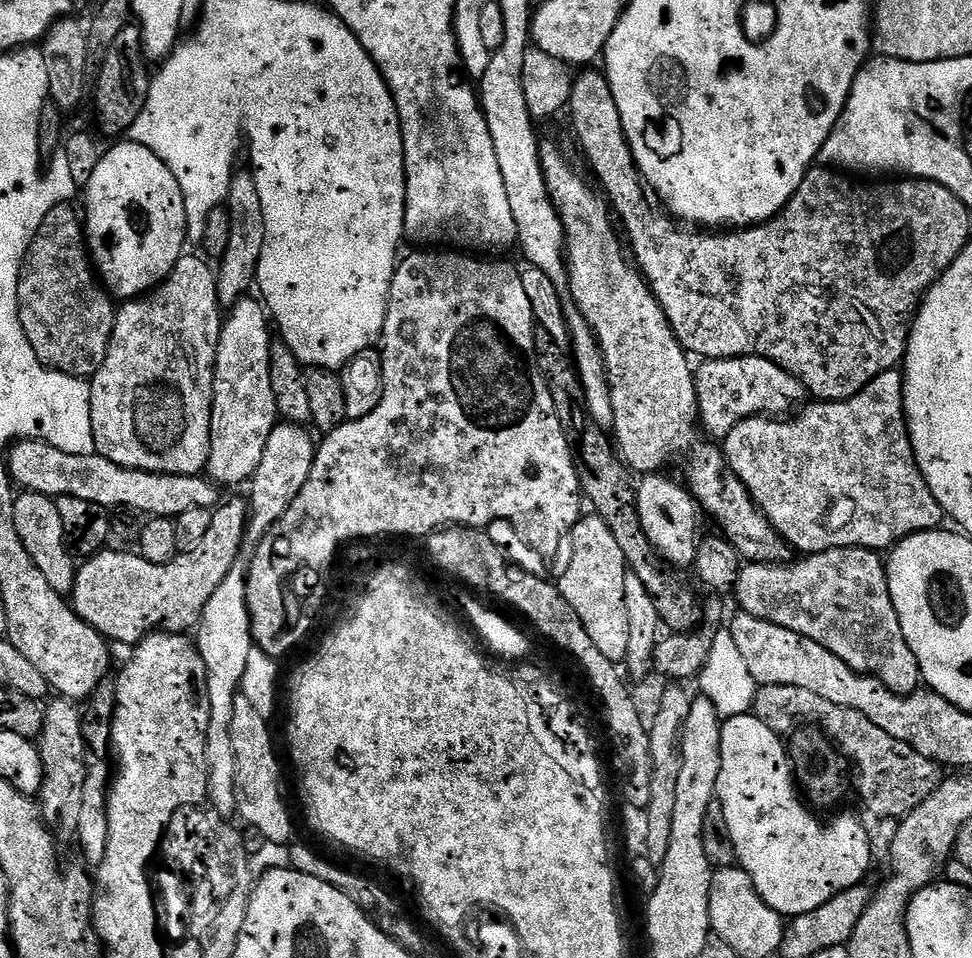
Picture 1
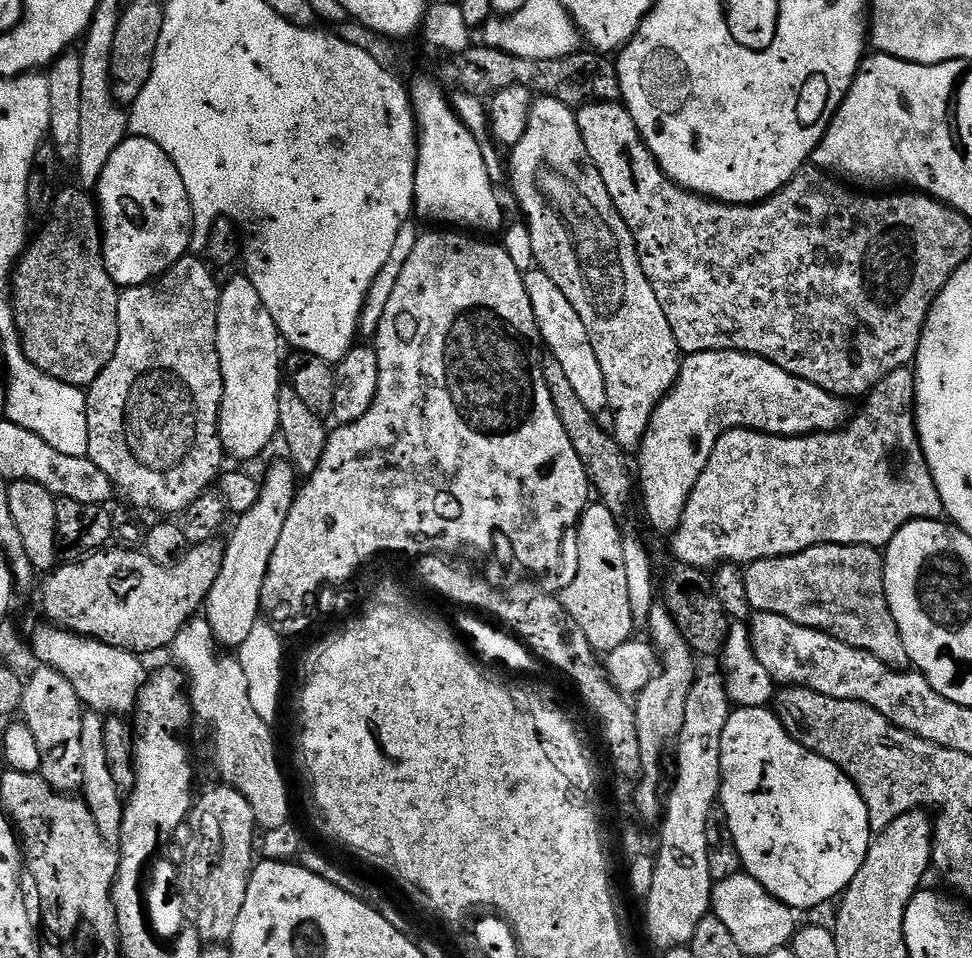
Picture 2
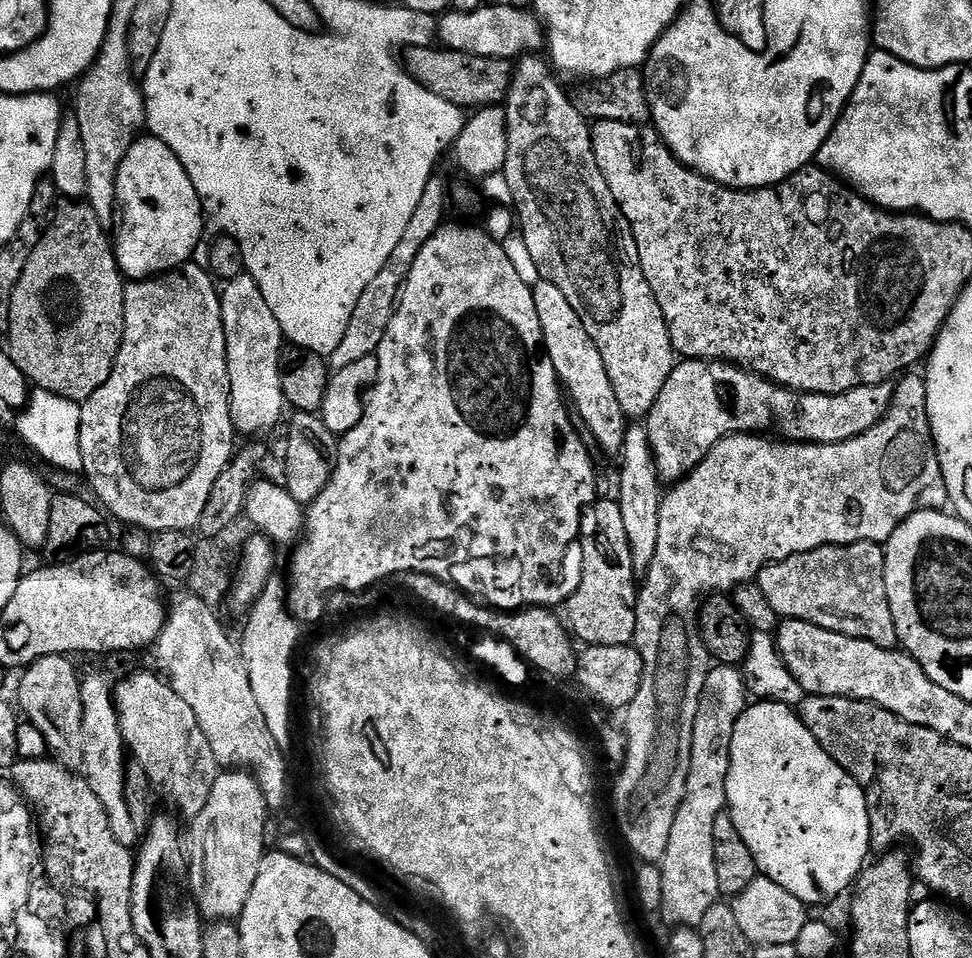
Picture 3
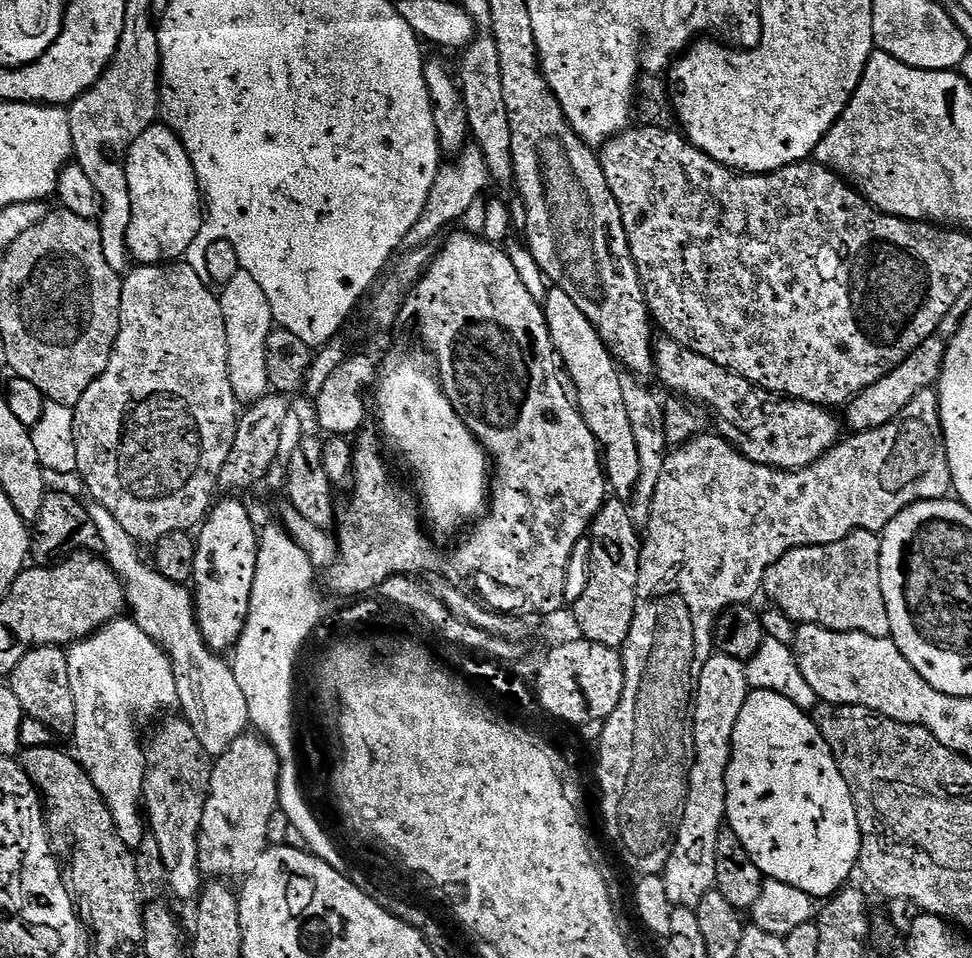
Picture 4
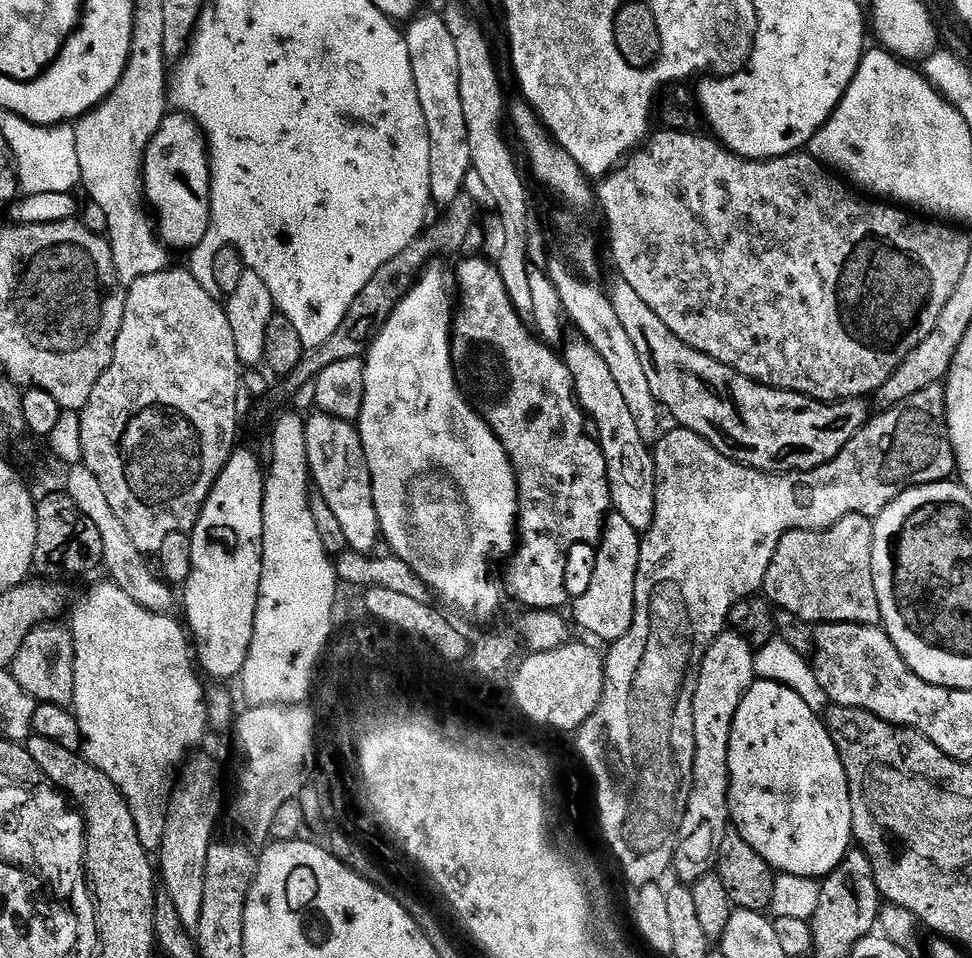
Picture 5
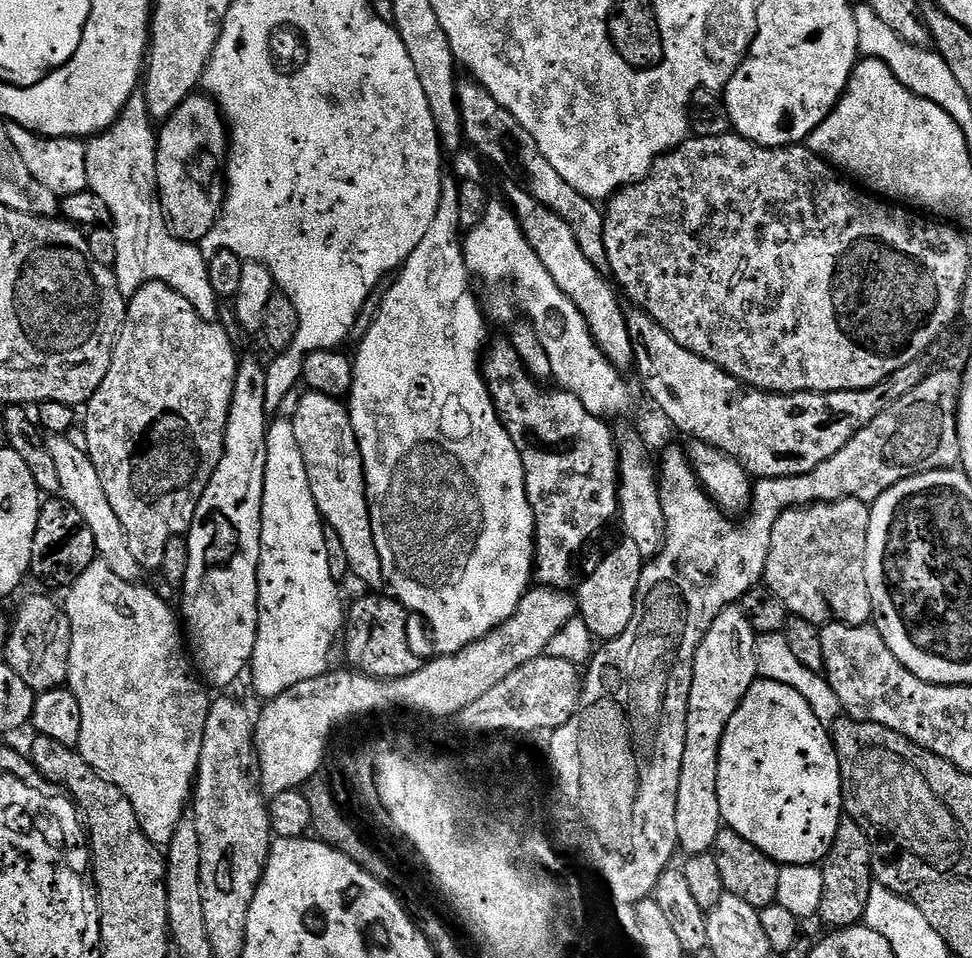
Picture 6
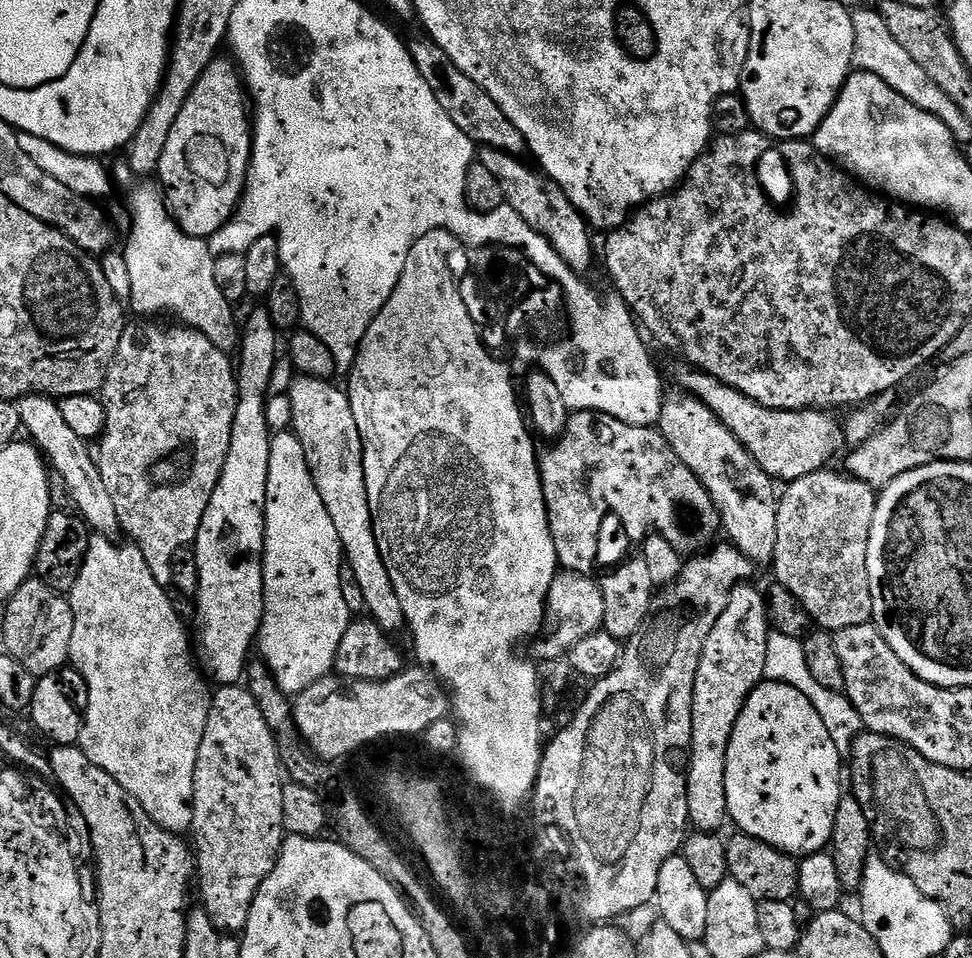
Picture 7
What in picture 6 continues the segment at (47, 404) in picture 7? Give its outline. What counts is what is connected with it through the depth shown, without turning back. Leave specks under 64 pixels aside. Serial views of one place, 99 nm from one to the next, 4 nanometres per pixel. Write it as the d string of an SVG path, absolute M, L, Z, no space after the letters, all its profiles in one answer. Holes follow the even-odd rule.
M67 436L47 437L49 452L55 461L55 469L59 473L59 481L62 482L60 496L68 501L82 518L86 518L86 526L94 533L96 543L96 555L104 561L118 578L122 578L131 584L141 579L142 569L134 554L130 554L130 542L126 538L126 530L122 530L122 522L118 522L118 514L114 514L114 506L110 506L110 498L106 498L106 490L102 490L102 478L98 478L98 470L94 462L88 456L85 449L74 446Z

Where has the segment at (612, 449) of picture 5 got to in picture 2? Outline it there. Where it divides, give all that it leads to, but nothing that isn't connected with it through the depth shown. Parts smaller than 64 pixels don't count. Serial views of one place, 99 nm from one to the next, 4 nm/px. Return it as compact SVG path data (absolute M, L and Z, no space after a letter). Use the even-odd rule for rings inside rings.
M534 267L524 272L526 295L530 298L530 306L534 306L534 318L540 331L543 347L548 348L551 357L561 363L562 371L571 383L572 389L578 393L582 406L594 414L608 412L606 398L606 378L602 378L602 366L598 366L598 354L594 354L594 346L590 342L590 334L586 334L586 326L582 318L578 318L578 310L570 306L570 298L558 290L554 278L542 269Z

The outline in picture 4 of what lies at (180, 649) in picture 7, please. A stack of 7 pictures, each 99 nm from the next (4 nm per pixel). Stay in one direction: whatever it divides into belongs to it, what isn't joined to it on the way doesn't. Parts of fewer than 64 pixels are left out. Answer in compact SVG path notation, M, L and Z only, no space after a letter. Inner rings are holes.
M117 618L112 623L107 624L105 628L89 636L88 639L79 641L75 645L74 651L77 652L80 657L75 657L74 668L78 673L78 679L75 681L74 687L76 689L76 730L74 733L74 739L76 739L76 749L74 749L75 755L78 757L80 765L87 770L89 778L94 782L94 786L102 798L108 804L108 808L112 811L112 817L115 818L116 829L118 830L120 837L126 842L128 848L138 849L142 846L146 835L146 816L142 811L142 805L145 803L145 784L148 781L148 752L146 751L146 744L140 741L140 720L148 720L155 712L160 712L163 708L172 708L176 703L182 700L180 694L181 681L178 679L176 669L173 667L172 659L168 656L167 652L150 634L146 634L136 624L135 619Z

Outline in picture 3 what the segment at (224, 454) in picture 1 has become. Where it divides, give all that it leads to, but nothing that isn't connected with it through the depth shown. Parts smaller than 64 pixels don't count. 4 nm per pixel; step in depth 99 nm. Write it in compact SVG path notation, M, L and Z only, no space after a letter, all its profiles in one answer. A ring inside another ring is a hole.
M250 275L227 281L220 292L222 322L226 330L226 354L230 374L230 410L237 433L256 438L259 432L272 428L286 412L280 385L280 349L282 337L274 310L266 306L258 282Z

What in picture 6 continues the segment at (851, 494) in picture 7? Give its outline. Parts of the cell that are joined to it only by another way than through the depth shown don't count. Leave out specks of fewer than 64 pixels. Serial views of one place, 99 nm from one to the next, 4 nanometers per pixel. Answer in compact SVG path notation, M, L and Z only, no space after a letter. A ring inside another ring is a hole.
M836 500L833 502L817 502L806 508L794 508L790 512L784 512L782 518L778 520L772 531L772 545L770 554L766 562L763 583L768 584L767 591L776 596L787 606L792 616L802 618L806 622L823 626L831 624L833 621L838 624L849 624L855 628L867 625L873 619L872 599L870 598L870 586L866 578L866 548L868 535L870 534L870 514L871 507L863 500Z

